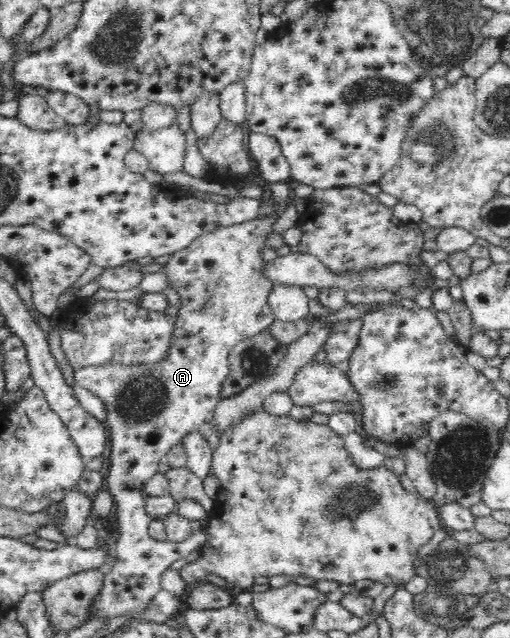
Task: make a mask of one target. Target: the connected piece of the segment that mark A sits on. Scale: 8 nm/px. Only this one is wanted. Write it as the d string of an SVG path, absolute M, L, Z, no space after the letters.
M274 212L264 218L259 217L257 219L245 221L245 223L219 228L211 233L205 233L201 235L201 237L197 237L195 241L192 241L192 244L189 245L189 247L173 253L167 263L163 264L160 272L165 276L165 279L168 281L168 285L177 291L177 295L179 295L181 303L179 303L178 314L174 317L174 328L170 337L168 350L162 358L158 358L154 362L137 362L129 365L110 361L101 365L88 365L87 367L83 367L81 369L74 369L75 382L80 387L91 391L93 395L99 397L99 400L103 402L103 408L105 408L104 425L107 425L107 419L109 419L109 417L113 417L113 425L107 425L108 445L111 445L111 455L108 455L107 485L104 489L106 489L113 496L114 510L116 512L117 538L110 542L112 545L112 553L115 555L116 560L115 565L113 565L113 569L106 574L100 596L97 597L96 600L97 619L105 619L106 617L109 620L112 617L123 614L133 614L133 617L136 617L137 614L140 614L146 608L149 600L157 593L157 591L161 590L162 585L160 577L163 570L169 568L171 563L175 563L175 561L182 559L183 557L187 557L193 550L203 549L203 545L206 543L206 530L201 529L198 529L195 532L193 531L191 537L187 537L185 541L167 541L166 539L163 541L154 540L148 534L149 523L151 520L149 520L149 518L147 518L147 514L145 514L147 493L143 490L143 487L144 483L150 477L153 477L157 471L159 471L157 467L159 467L161 459L167 456L167 453L175 447L175 445L182 444L186 436L201 430L206 422L213 417L217 403L222 400L221 387L223 385L223 381L227 379L227 374L229 374L230 371L228 357L231 350L238 344L238 342L267 330L272 324L272 321L275 320L270 305L268 304L268 297L271 290L275 286L275 283L271 282L271 280L267 277L267 274L265 274L265 262L261 259L261 251L267 247L267 239L269 239L269 235L271 235L271 233L275 233L275 223L277 223L278 219L279 215L277 215L277 212Z

